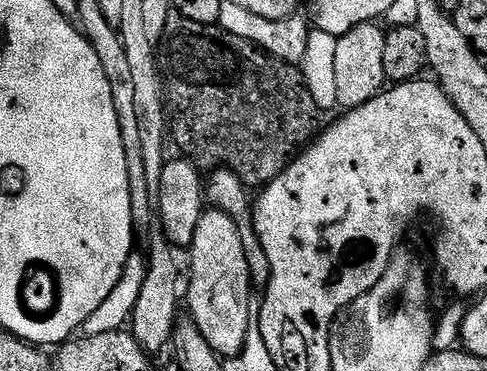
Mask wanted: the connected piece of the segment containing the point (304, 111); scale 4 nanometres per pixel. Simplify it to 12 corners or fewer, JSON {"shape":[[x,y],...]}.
{"shape":[[220,26],[167,35],[176,146],[267,186],[321,129],[301,67]]}

